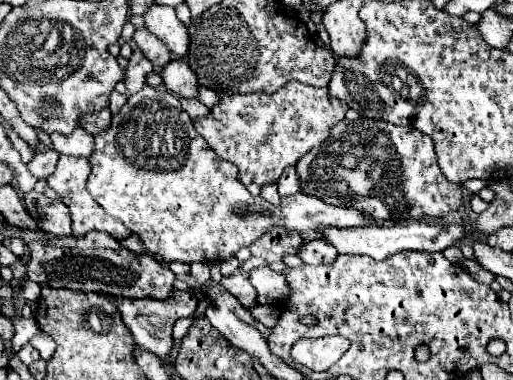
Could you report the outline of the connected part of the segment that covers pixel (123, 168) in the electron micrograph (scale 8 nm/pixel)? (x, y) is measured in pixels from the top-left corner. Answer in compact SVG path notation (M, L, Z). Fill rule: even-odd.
M149 85L143 91L131 95L119 115L113 115L111 127L95 135L95 153L89 159L91 175L87 181L87 191L91 197L111 215L121 219L133 233L137 233L149 253L159 255L163 263L171 261L205 261L221 263L237 255L241 247L249 247L263 233L273 227L285 227L293 231L309 231L319 227L363 227L375 225L375 221L357 209L331 207L319 197L295 193L291 197L281 197L281 205L271 205L263 197L255 197L239 181L239 169L229 161L221 159L205 139L195 131L191 117L183 111L179 99L163 89L153 89Z

